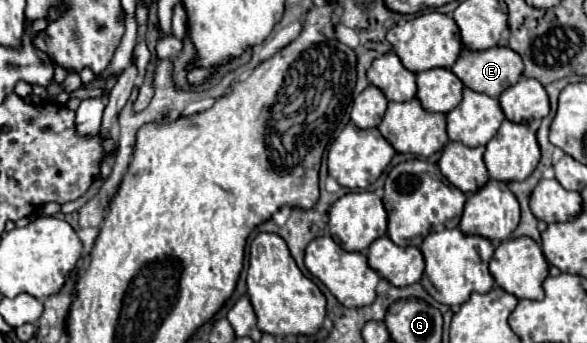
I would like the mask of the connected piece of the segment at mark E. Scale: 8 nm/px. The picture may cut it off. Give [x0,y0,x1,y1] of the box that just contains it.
[451,46,523,98]

